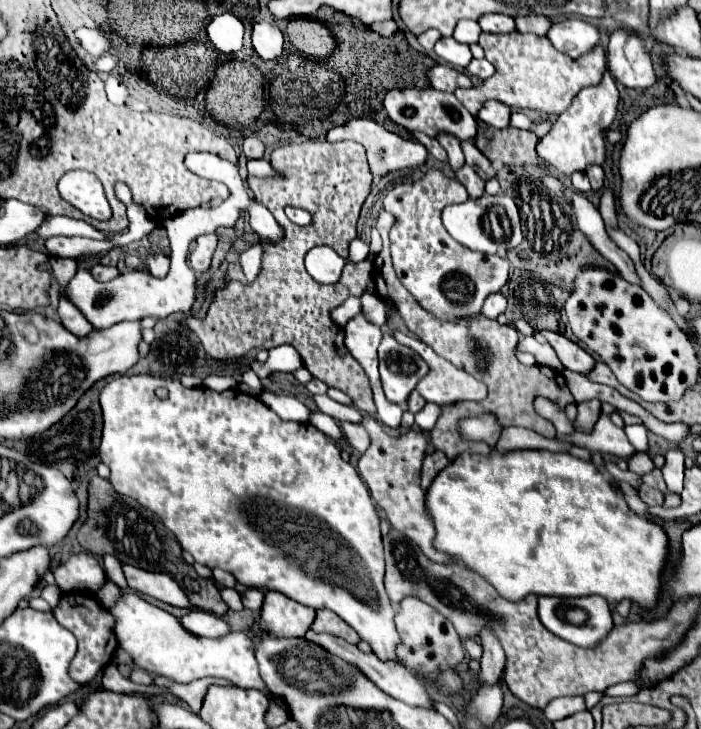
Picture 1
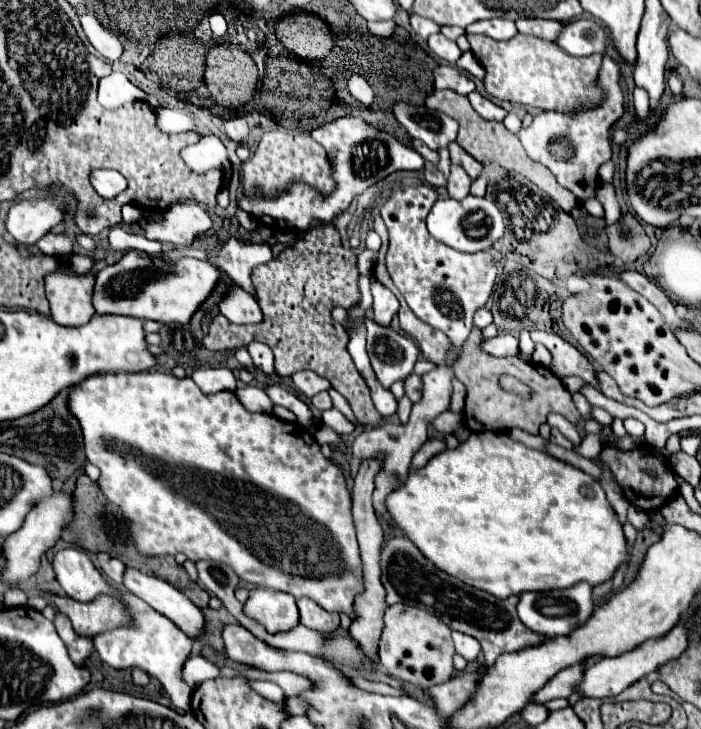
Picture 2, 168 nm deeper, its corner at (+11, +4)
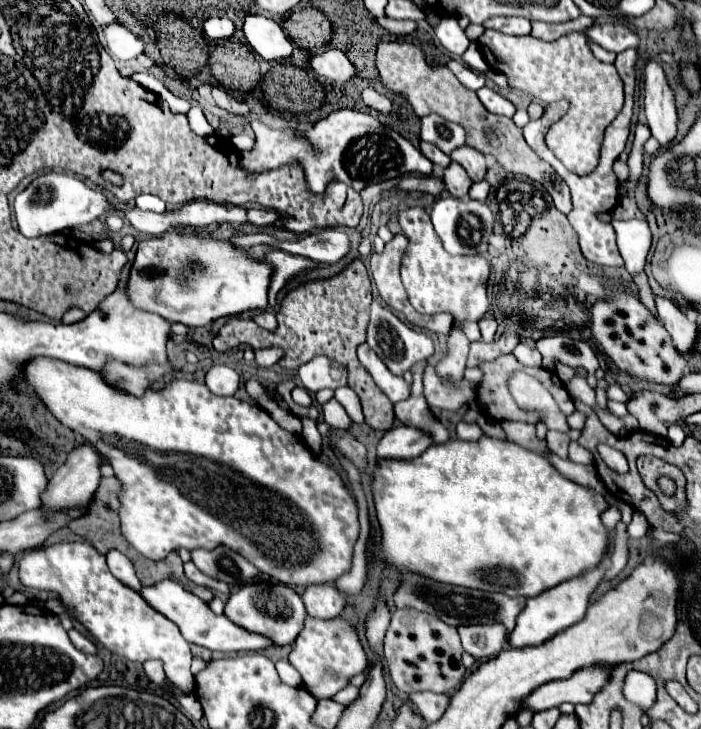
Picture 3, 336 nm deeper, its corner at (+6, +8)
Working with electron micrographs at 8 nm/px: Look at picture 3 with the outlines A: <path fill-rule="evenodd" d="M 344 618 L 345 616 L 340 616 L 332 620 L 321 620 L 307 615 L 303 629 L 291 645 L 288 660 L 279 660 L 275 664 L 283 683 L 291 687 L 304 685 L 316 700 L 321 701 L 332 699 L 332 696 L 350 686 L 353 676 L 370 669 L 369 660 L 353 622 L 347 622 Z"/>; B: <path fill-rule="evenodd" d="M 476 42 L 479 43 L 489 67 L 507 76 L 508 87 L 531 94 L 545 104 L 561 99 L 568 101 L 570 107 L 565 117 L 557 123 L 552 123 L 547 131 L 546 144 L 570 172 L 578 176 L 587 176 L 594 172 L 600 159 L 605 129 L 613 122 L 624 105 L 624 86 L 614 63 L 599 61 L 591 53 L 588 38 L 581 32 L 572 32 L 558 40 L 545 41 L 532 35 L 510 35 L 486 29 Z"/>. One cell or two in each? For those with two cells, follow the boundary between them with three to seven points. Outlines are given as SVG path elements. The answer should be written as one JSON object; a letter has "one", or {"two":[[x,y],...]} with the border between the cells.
{"A":{"two":[[287,661],[301,676],[302,684]]},"B":"one"}

